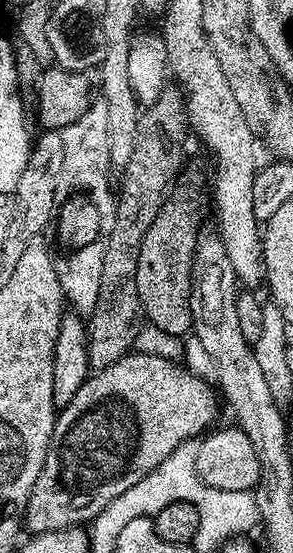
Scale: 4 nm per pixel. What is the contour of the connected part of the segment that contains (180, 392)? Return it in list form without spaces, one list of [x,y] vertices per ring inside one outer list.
[[[130,351],[124,357],[119,358],[117,362],[111,363],[110,366],[96,370],[85,380],[83,387],[79,387],[79,391],[75,391],[75,399],[71,399],[71,403],[67,403],[67,407],[56,414],[53,423],[53,434],[49,436],[47,455],[43,459],[43,467],[39,471],[39,479],[35,479],[35,487],[31,487],[31,495],[25,508],[24,528],[28,532],[30,529],[30,534],[36,535],[47,531],[55,531],[56,529],[81,527],[86,523],[92,522],[113,499],[118,499],[119,495],[123,494],[123,491],[133,487],[135,483],[139,482],[139,479],[143,479],[149,472],[155,471],[176,448],[186,444],[190,439],[200,438],[214,424],[212,421],[217,417],[217,401],[219,405],[219,393],[212,384],[193,376],[184,364],[168,357],[160,357],[154,353]]]

